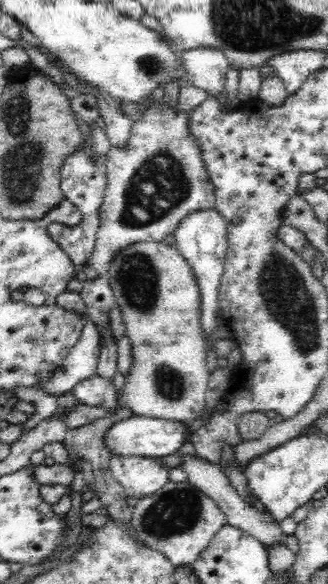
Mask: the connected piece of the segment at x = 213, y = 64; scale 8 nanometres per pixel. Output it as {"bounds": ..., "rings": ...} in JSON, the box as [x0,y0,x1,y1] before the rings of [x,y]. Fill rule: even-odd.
{"bounds":[181,46,229,96],"rings":[[[198,46],[192,50],[187,50],[181,53],[184,59],[184,69],[186,71],[189,84],[206,90],[209,96],[218,96],[224,88],[226,71],[229,68],[228,59],[219,48],[212,48],[211,46]]]}

